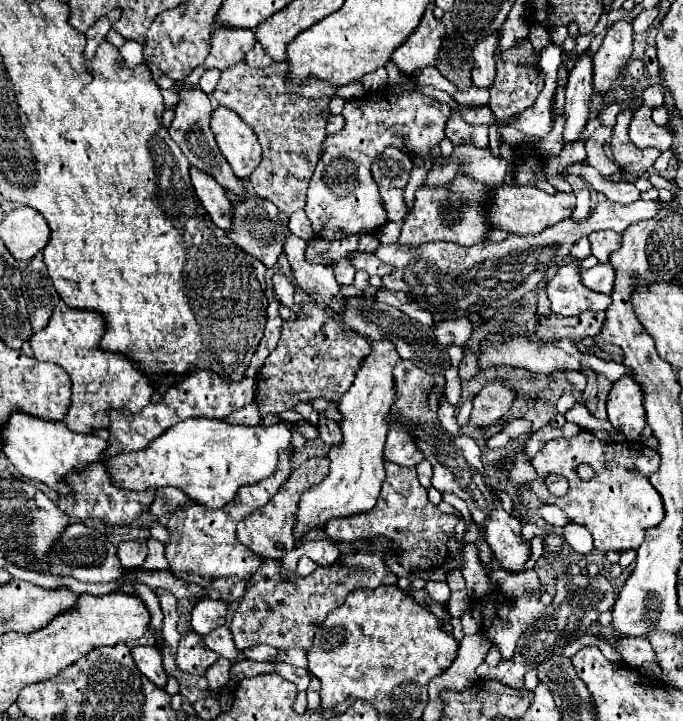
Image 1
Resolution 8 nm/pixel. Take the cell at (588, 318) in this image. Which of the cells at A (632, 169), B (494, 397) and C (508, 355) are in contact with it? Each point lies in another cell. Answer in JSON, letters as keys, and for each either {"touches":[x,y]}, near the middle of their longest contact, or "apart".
{"A":"apart","B":"apart","C":{"touches":[554,340]}}

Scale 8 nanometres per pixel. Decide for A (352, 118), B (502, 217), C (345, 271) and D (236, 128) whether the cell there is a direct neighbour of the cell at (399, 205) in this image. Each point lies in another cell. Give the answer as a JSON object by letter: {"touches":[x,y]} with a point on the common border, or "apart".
{"A":{"touches":[383,206]},"B":"apart","C":"apart","D":"apart"}

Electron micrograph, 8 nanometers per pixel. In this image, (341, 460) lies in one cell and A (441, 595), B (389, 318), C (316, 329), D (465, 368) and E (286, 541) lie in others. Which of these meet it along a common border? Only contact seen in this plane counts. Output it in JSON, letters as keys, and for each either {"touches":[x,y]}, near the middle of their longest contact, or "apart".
{"A":"apart","B":{"touches":[391,342]},"C":{"touches":[356,372]},"D":"apart","E":{"touches":[302,495]}}

